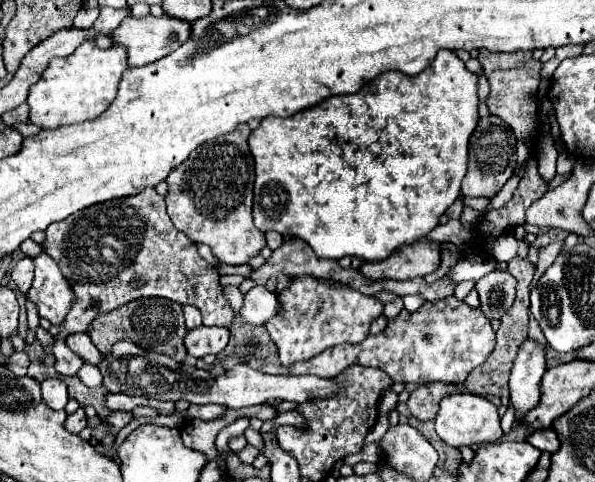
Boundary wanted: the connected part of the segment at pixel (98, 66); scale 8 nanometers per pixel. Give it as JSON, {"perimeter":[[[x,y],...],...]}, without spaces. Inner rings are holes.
{"perimeter":[[[83,41],[73,55],[55,57],[49,61],[41,79],[29,89],[29,121],[41,129],[57,129],[103,113],[115,99],[121,73],[127,69],[127,51],[123,47],[99,49],[91,41]]]}

